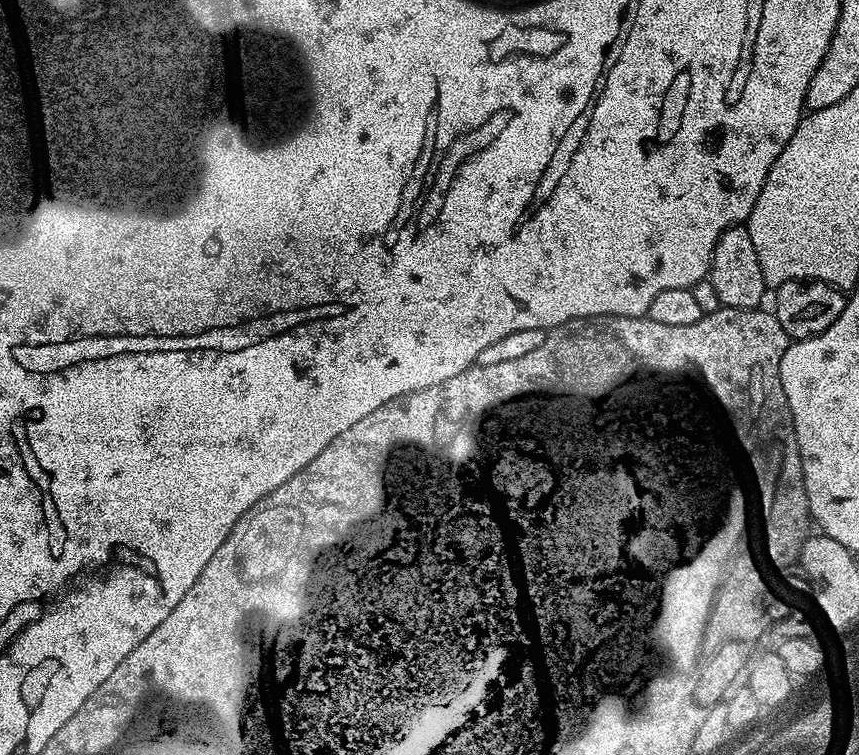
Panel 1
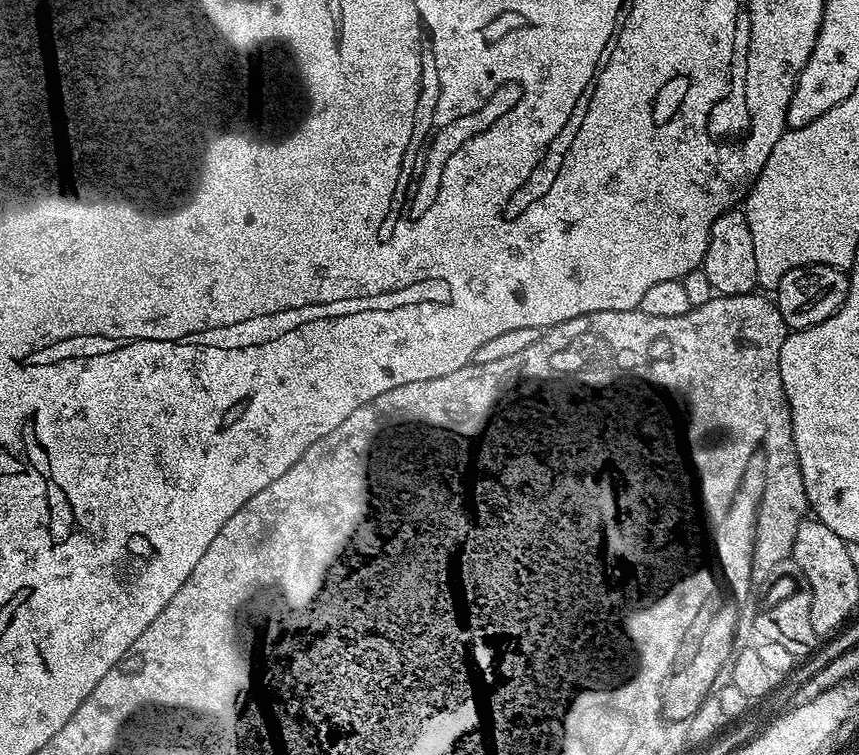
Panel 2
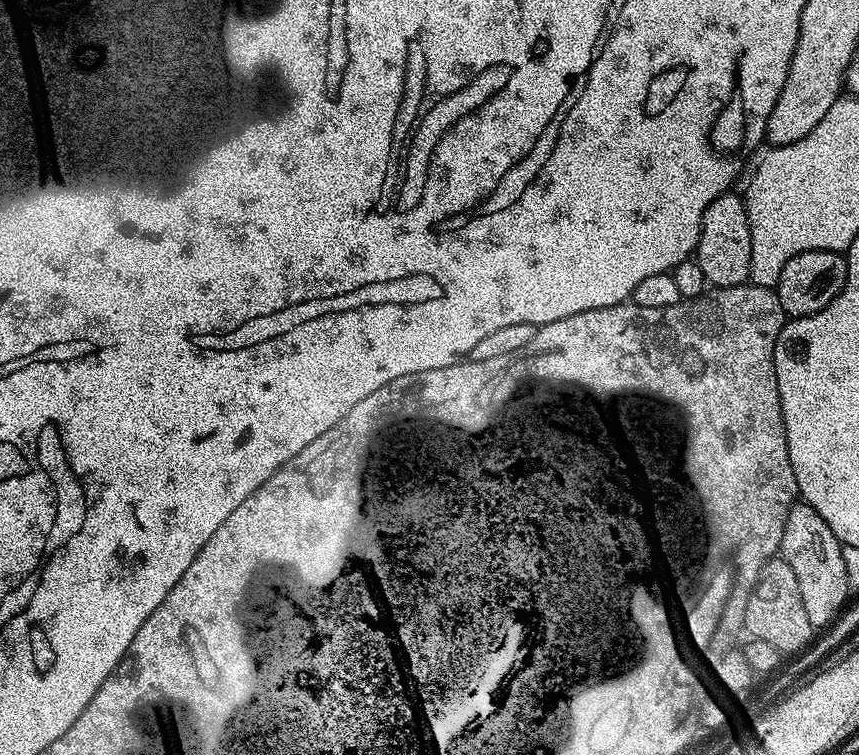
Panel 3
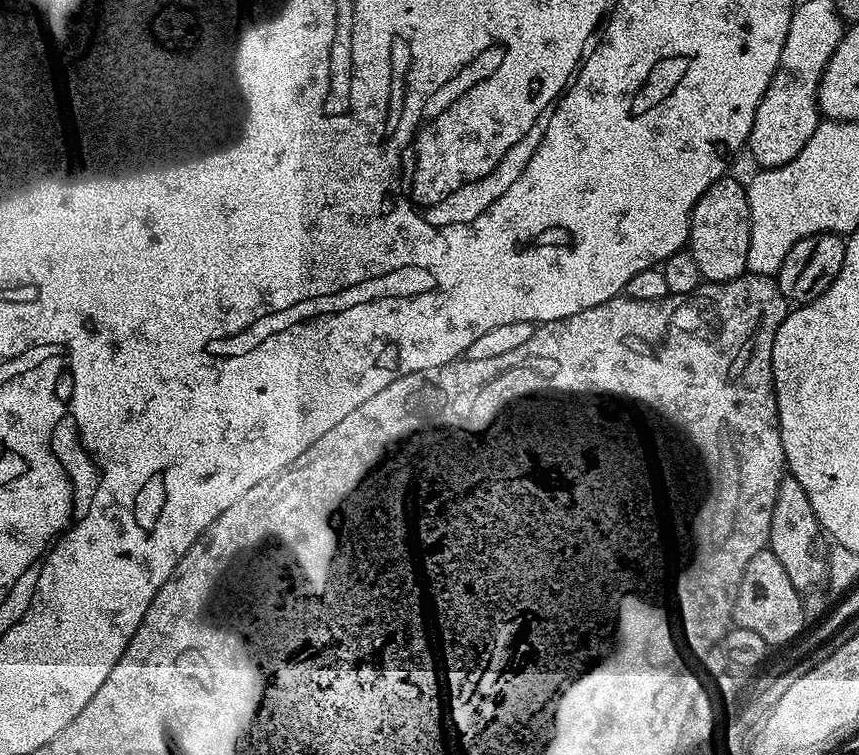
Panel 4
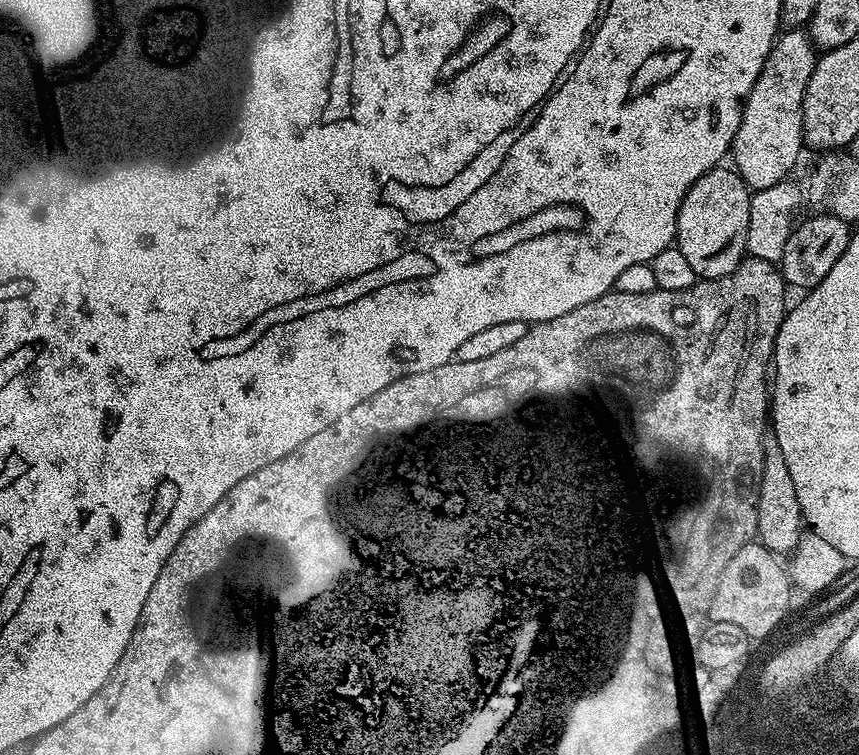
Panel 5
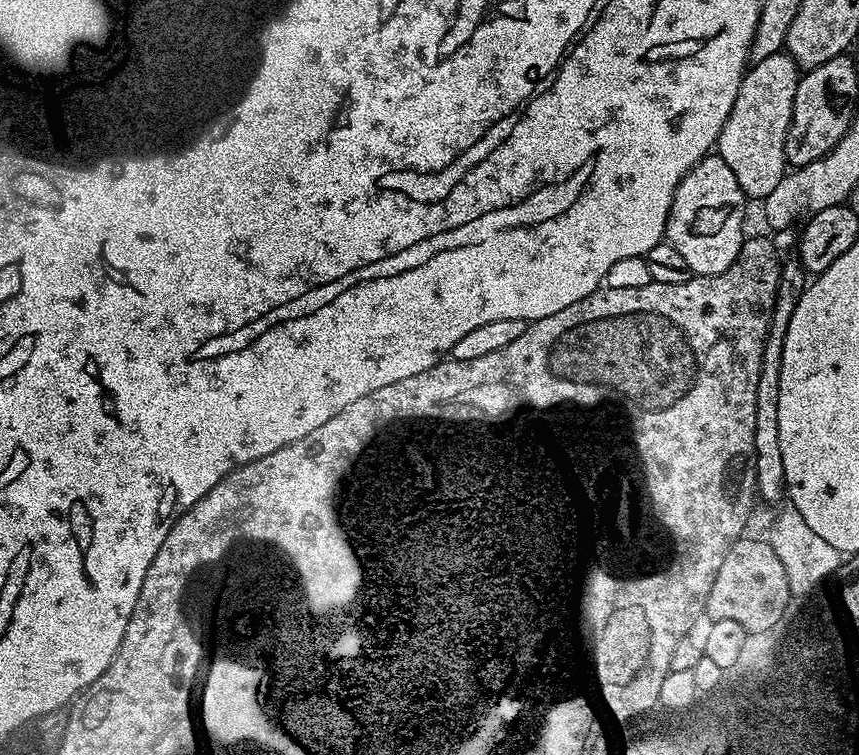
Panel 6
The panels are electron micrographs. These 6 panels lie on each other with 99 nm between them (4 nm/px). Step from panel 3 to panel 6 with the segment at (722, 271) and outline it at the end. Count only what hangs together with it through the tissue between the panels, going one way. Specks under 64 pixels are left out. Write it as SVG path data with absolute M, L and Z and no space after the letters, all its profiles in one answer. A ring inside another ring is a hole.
M718 154L703 156L674 190L664 231L666 243L682 254L693 274L722 274L722 270L726 270L738 258L738 250L746 239L744 203L744 191L742 186L738 186L738 178L734 178L730 166L726 166Z

